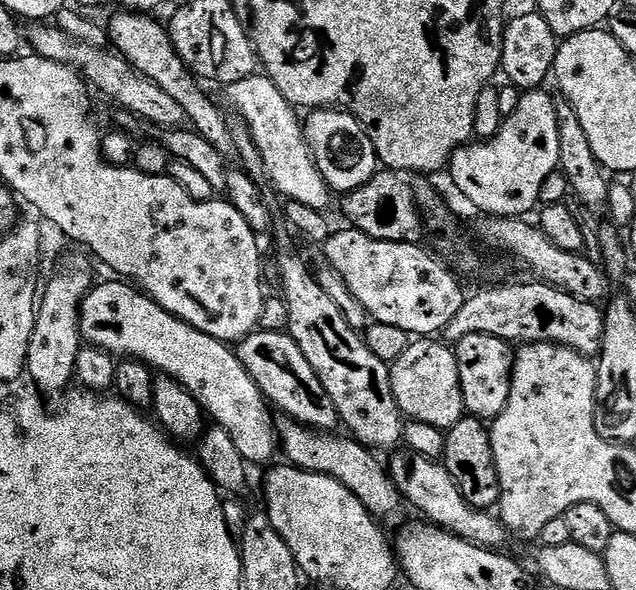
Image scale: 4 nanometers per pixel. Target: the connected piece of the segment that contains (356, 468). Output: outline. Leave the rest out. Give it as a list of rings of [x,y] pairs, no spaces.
[[[287,417],[276,419],[276,429],[279,450],[288,458],[285,460],[291,466],[334,477],[334,481],[346,485],[346,489],[350,489],[350,493],[354,493],[354,497],[362,501],[373,520],[392,519],[400,510],[405,510],[406,500],[394,485],[389,468],[380,464],[380,459],[376,456],[379,454],[375,450],[365,447],[357,439],[339,439],[339,434],[314,431]]]

